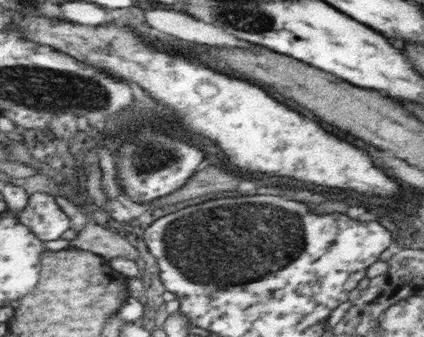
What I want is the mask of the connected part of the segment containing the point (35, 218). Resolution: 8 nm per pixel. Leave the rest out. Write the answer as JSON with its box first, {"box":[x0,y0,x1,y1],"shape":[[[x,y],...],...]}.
{"box":[20,194,72,240],"shape":[[[36,194],[30,200],[30,206],[22,212],[20,220],[28,224],[40,240],[60,240],[64,232],[72,230],[68,212],[60,206],[58,198],[50,194]]]}

